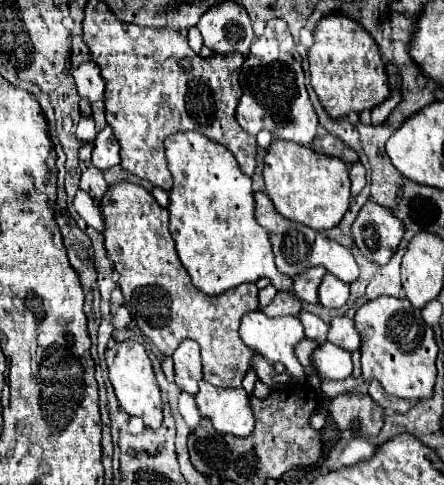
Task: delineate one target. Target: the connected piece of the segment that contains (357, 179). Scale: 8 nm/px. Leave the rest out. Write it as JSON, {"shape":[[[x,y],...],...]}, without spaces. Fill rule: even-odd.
{"shape":[[[361,163],[351,165],[349,167],[349,177],[351,177],[351,195],[355,197],[365,187],[365,167]]]}

